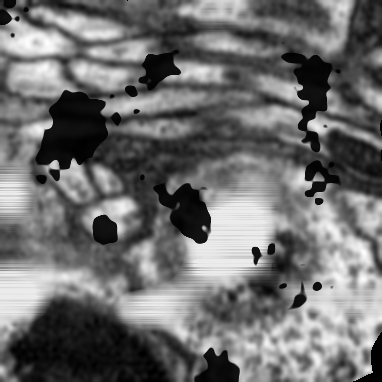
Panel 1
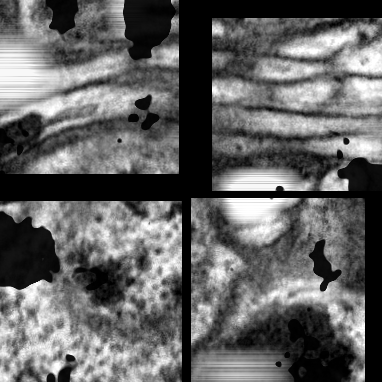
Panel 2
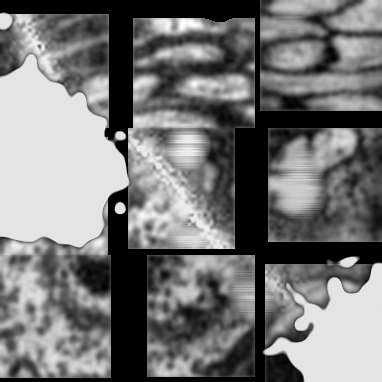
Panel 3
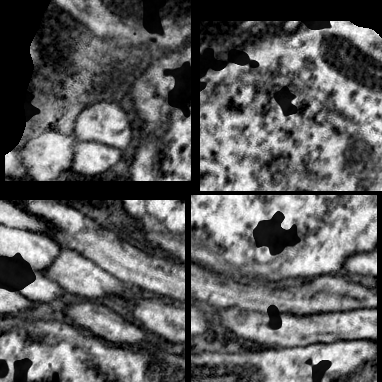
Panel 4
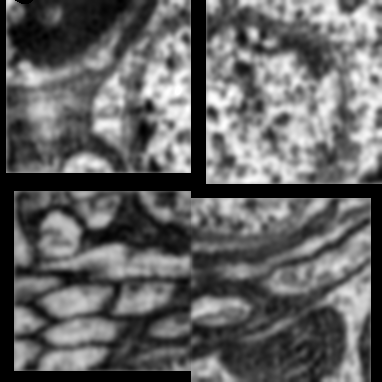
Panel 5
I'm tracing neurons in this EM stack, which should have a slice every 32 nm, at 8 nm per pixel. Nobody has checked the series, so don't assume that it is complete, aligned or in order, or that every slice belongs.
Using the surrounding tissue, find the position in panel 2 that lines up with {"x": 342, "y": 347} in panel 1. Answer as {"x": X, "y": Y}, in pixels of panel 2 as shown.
{"x": 30, "y": 357}

